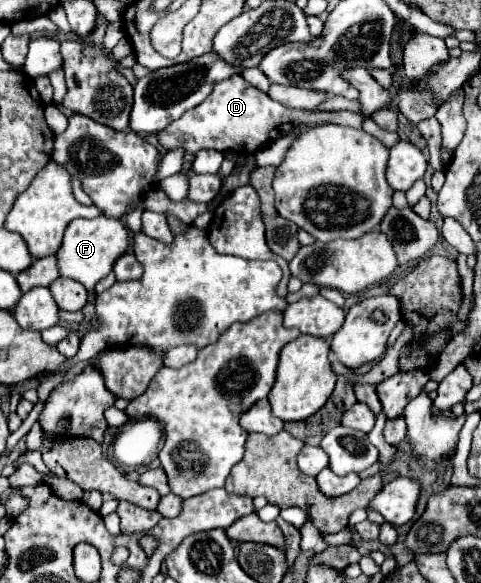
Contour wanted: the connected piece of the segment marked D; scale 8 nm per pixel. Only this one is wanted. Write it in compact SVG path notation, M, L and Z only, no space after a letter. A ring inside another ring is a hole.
M232 75L230 79L216 83L216 87L204 99L204 103L190 109L180 119L170 123L164 131L160 131L160 143L166 149L174 149L174 147L186 149L186 163L184 163L182 171L188 173L190 167L192 167L192 161L194 161L194 157L200 149L216 149L216 151L222 151L222 153L233 151L239 154L252 155L266 141L274 139L280 133L290 131L292 125L294 125L294 129L298 129L298 127L304 127L304 125L314 125L314 123L324 123L324 121L360 129L364 117L360 113L352 113L352 111L332 111L332 113L316 111L314 113L314 111L288 109L282 103L270 99L260 89L246 83L240 75Z

